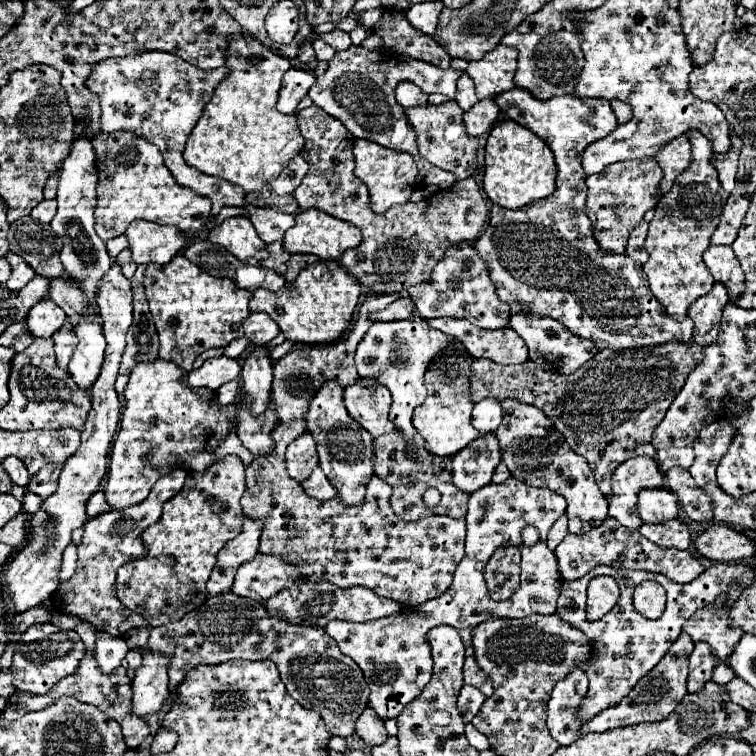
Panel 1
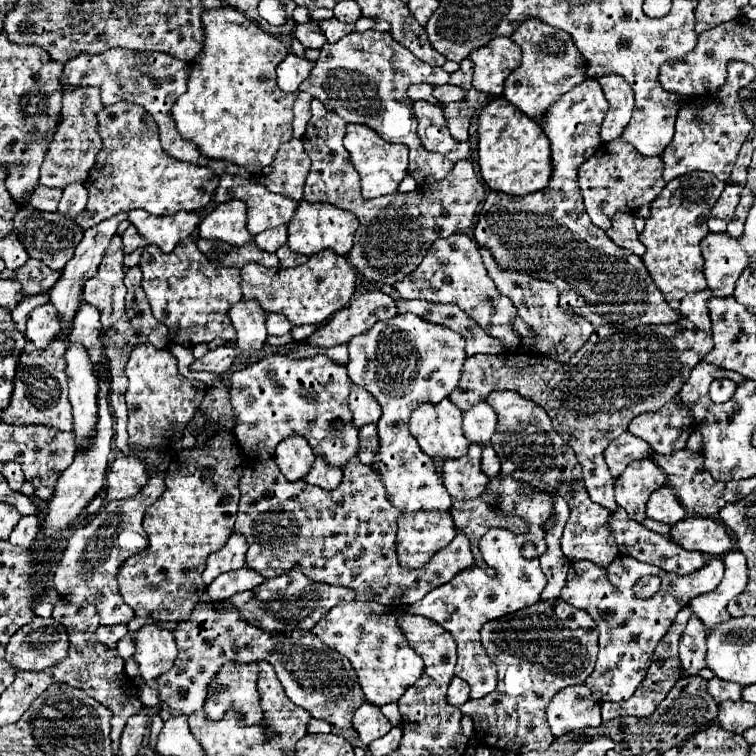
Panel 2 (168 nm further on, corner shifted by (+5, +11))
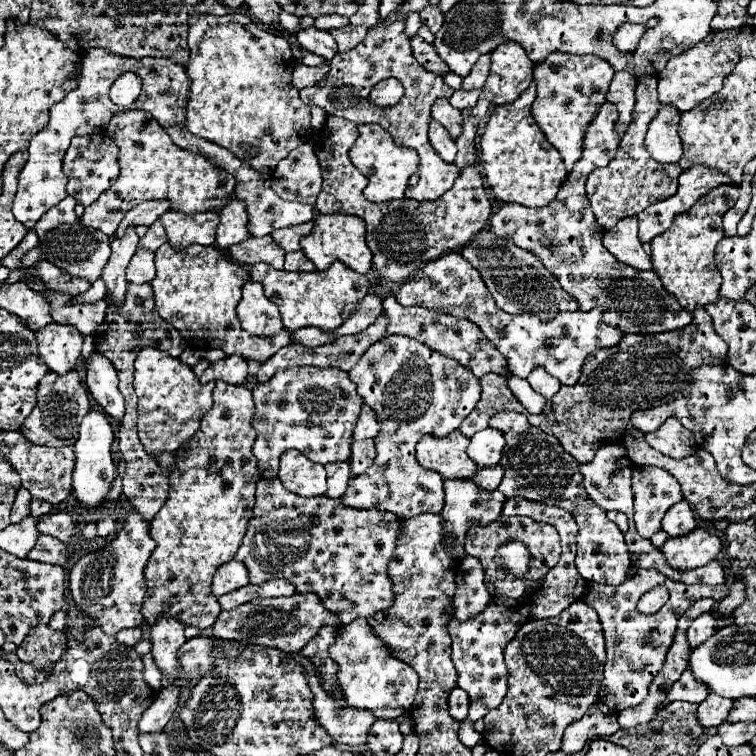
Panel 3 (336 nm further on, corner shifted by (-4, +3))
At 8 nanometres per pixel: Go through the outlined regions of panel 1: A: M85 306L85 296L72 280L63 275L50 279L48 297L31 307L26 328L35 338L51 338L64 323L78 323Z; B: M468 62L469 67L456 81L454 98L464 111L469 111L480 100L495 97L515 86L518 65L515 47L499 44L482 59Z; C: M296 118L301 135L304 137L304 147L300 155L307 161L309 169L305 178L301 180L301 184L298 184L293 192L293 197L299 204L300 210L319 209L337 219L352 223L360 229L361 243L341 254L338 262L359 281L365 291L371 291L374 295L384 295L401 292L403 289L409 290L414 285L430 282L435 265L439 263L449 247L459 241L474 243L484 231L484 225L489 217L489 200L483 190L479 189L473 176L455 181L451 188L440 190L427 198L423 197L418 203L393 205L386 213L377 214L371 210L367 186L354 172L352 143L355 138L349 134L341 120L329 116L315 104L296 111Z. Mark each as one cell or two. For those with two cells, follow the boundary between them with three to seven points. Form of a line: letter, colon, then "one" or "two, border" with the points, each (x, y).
A: two, border (48, 295), (60, 308), (69, 320)
B: two, border (464, 73), (472, 79), (475, 94), (480, 99)
C: one

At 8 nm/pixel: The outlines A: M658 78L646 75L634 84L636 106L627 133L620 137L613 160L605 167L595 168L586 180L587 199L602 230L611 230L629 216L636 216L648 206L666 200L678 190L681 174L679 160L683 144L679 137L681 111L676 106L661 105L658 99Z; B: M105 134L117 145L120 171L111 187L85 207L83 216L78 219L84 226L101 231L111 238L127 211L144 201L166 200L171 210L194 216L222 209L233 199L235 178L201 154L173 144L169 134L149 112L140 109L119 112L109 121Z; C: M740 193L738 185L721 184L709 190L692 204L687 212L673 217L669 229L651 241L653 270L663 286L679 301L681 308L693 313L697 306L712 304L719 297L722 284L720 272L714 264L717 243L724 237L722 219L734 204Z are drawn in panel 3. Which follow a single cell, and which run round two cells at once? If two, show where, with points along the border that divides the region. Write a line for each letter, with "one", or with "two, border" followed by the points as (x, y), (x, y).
A: two, border (660, 104), (648, 122), (643, 145), (649, 155), (657, 162), (677, 163)
B: one
C: one

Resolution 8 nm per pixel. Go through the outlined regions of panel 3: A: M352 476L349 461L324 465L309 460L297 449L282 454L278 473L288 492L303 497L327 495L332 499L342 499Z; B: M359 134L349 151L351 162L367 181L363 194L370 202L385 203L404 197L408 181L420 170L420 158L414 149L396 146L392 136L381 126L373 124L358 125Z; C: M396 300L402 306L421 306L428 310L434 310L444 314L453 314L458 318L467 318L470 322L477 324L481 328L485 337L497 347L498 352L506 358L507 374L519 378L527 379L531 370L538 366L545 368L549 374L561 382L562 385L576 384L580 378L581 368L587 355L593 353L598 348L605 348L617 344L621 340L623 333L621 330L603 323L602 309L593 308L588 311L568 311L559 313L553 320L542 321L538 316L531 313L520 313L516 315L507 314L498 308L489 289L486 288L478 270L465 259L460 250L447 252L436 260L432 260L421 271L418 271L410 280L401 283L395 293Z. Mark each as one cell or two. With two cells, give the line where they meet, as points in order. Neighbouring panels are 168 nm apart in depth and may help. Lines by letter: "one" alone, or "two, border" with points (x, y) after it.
A: two, border (325, 465), (325, 480), (326, 494)
B: one
C: one

